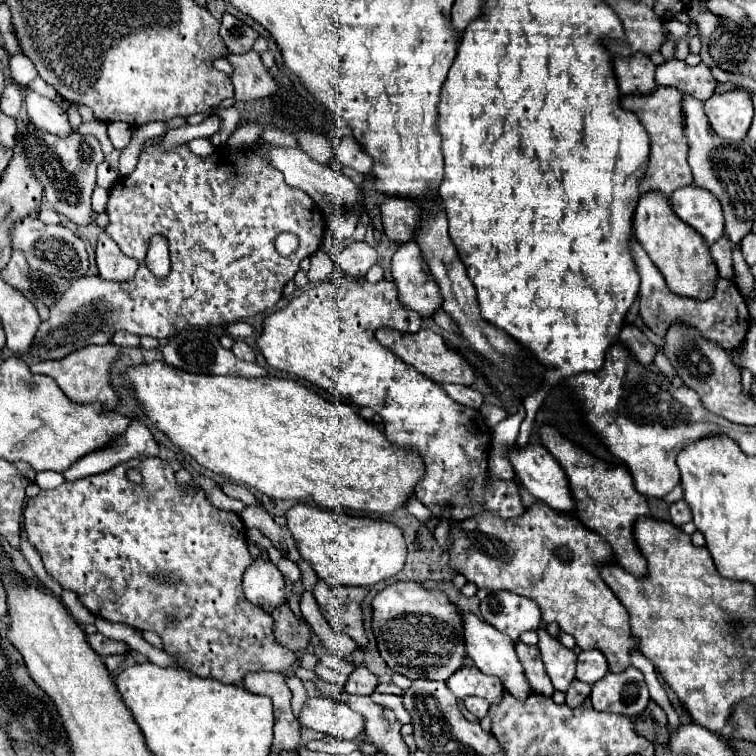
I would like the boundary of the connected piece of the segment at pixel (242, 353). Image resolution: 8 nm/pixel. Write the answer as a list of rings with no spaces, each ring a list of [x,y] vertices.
[[[237,340],[237,342],[233,344],[231,352],[233,352],[237,358],[241,358],[241,360],[255,362],[255,352],[253,352],[253,348],[251,348],[247,342],[243,342],[243,340]]]

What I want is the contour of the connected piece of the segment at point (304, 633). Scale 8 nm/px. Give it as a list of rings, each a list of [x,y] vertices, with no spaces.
[[[281,604],[279,608],[275,608],[271,616],[275,620],[273,636],[277,644],[293,652],[301,652],[309,646],[311,636],[313,636],[309,624],[303,622],[301,618],[295,618],[295,614],[291,612],[291,608],[287,608],[287,604]]]

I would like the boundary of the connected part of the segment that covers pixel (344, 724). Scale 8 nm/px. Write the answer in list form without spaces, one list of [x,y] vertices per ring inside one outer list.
[[[309,698],[299,716],[301,724],[325,732],[337,740],[355,740],[365,730],[363,716],[335,698]]]

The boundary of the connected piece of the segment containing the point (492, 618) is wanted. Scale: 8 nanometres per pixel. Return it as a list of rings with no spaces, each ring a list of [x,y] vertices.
[[[507,590],[491,592],[483,598],[481,616],[493,628],[507,632],[513,640],[517,640],[525,630],[537,630],[541,622],[541,612],[533,600]]]

